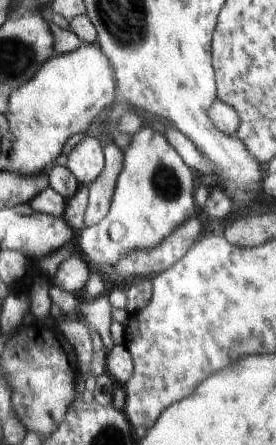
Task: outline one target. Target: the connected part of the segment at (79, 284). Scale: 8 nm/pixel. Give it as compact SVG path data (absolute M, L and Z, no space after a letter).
M73 252L71 257L59 264L53 278L53 285L73 294L79 290L84 291L92 269L85 259Z

